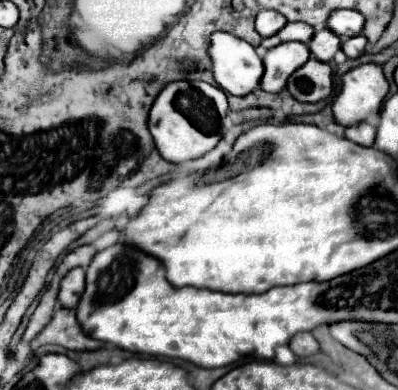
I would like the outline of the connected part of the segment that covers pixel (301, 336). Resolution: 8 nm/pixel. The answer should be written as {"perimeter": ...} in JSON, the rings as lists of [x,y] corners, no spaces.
{"perimeter":[[[299,332],[299,334],[295,334],[295,338],[291,338],[289,348],[297,356],[311,356],[311,354],[319,352],[319,342],[309,332]]]}

